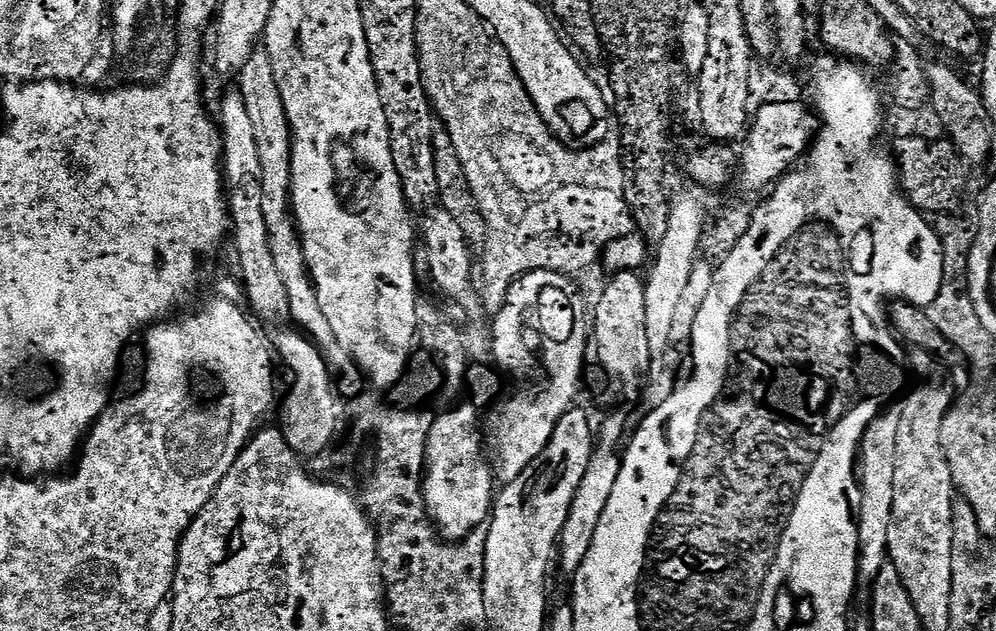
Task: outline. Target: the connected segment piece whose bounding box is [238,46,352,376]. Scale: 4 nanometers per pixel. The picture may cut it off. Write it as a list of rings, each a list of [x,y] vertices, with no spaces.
[[[262,46],[257,47],[246,62],[246,66],[239,71],[239,76],[238,91],[243,94],[247,114],[250,115],[250,122],[254,125],[259,162],[262,165],[263,178],[260,181],[263,217],[266,219],[274,264],[286,286],[289,317],[312,336],[331,373],[344,376],[348,372],[348,364],[350,368],[351,356],[338,342],[329,319],[322,314],[322,308],[318,305],[316,290],[305,266],[303,241],[291,219],[292,130],[285,107],[282,105],[281,92],[278,90],[277,79],[274,78],[273,63],[270,62],[268,50]]]

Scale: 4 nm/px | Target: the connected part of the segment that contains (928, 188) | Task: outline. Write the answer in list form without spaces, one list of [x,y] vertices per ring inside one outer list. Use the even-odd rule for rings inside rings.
[[[904,134],[895,152],[895,162],[904,196],[916,209],[925,214],[940,214],[944,208],[956,204],[960,191],[966,186],[964,180],[965,161],[948,138],[924,141]]]

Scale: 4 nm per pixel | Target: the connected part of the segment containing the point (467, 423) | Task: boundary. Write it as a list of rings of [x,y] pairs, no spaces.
[[[464,404],[461,408],[456,408],[453,412],[444,412],[438,415],[432,421],[432,428],[428,432],[428,463],[426,465],[426,477],[424,480],[424,501],[428,507],[428,514],[437,524],[438,531],[443,539],[449,542],[463,542],[467,540],[470,533],[483,529],[489,523],[490,517],[493,515],[494,503],[492,499],[496,496],[497,477],[494,475],[493,465],[488,465],[488,456],[484,453],[484,436],[479,432],[480,428],[480,412],[472,404]]]

